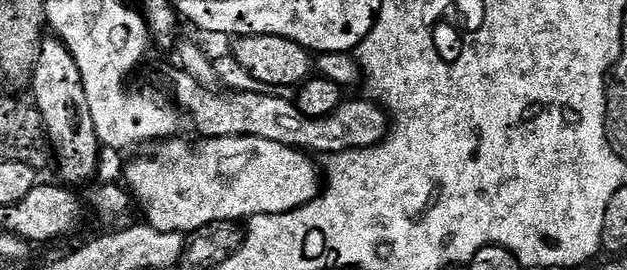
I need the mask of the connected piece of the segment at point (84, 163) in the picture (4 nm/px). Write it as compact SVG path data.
M47 35L42 38L38 59L35 61L32 74L32 91L33 98L31 99L42 117L44 123L43 131L48 136L48 144L52 154L55 156L55 165L57 161L57 171L62 175L60 178L69 185L87 182L97 171L97 151L99 152L97 134L95 133L93 118L87 105L87 98L84 96L81 85L79 67L75 65L70 51L56 36Z

